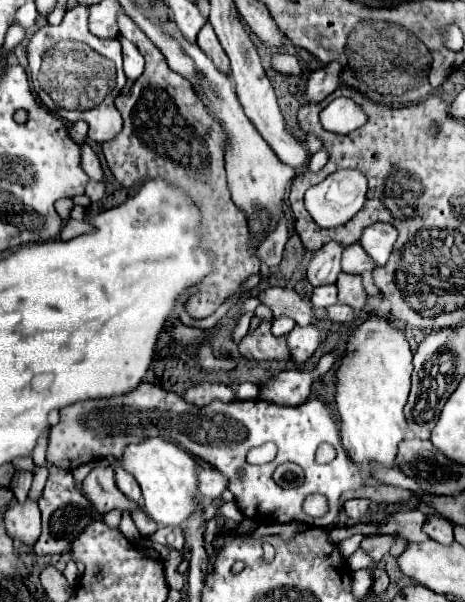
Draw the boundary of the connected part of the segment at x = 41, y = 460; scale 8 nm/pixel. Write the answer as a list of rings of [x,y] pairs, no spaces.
[[[43,435],[41,441],[37,441],[37,447],[33,449],[33,461],[35,461],[35,465],[47,467],[47,461],[45,461],[45,449],[47,449],[47,435]]]

